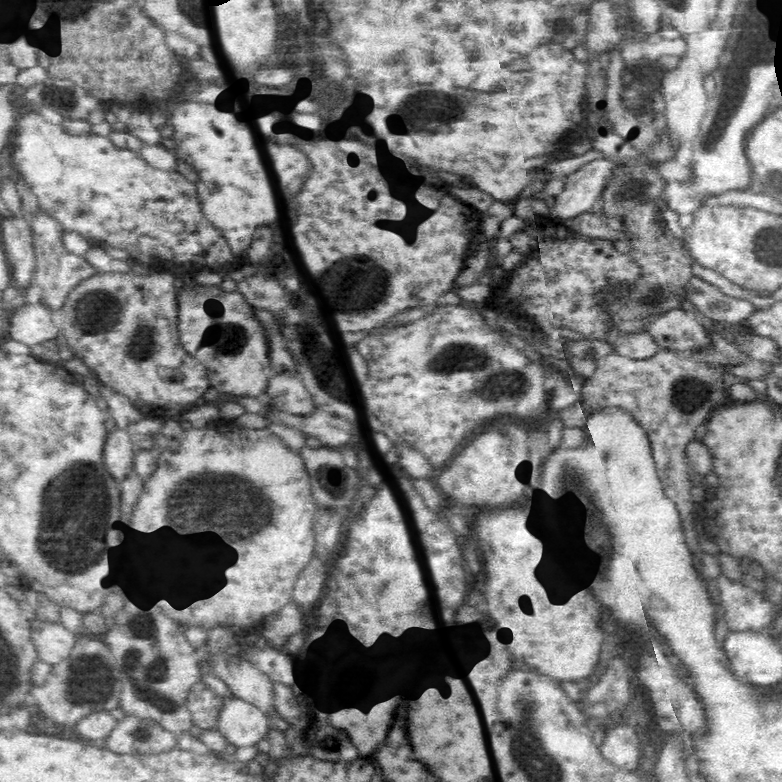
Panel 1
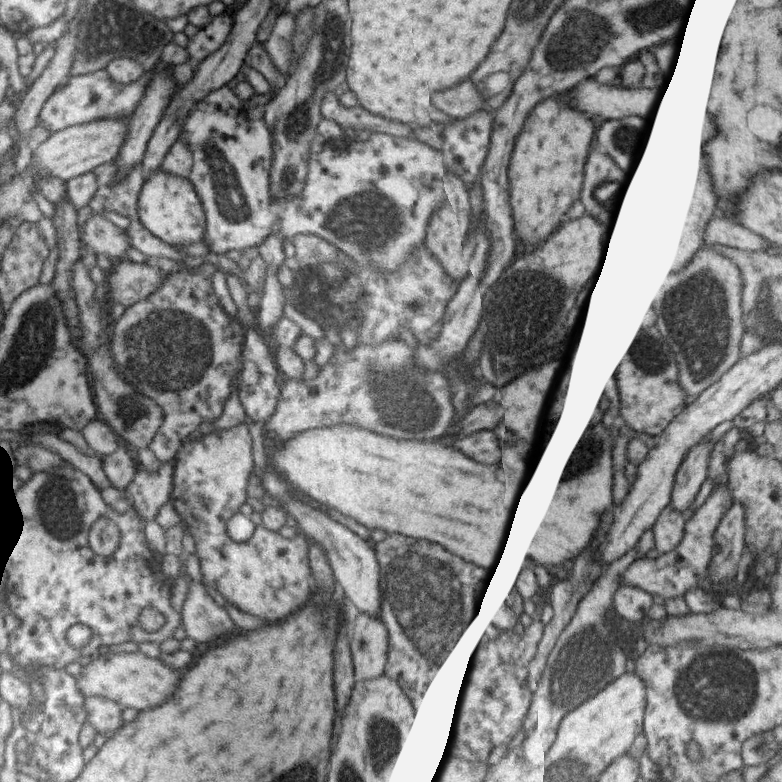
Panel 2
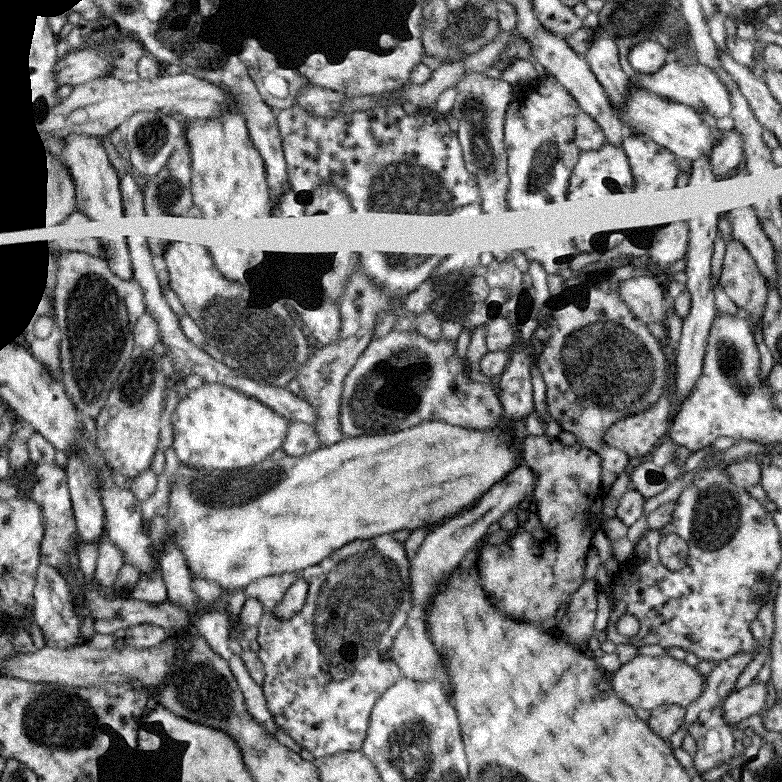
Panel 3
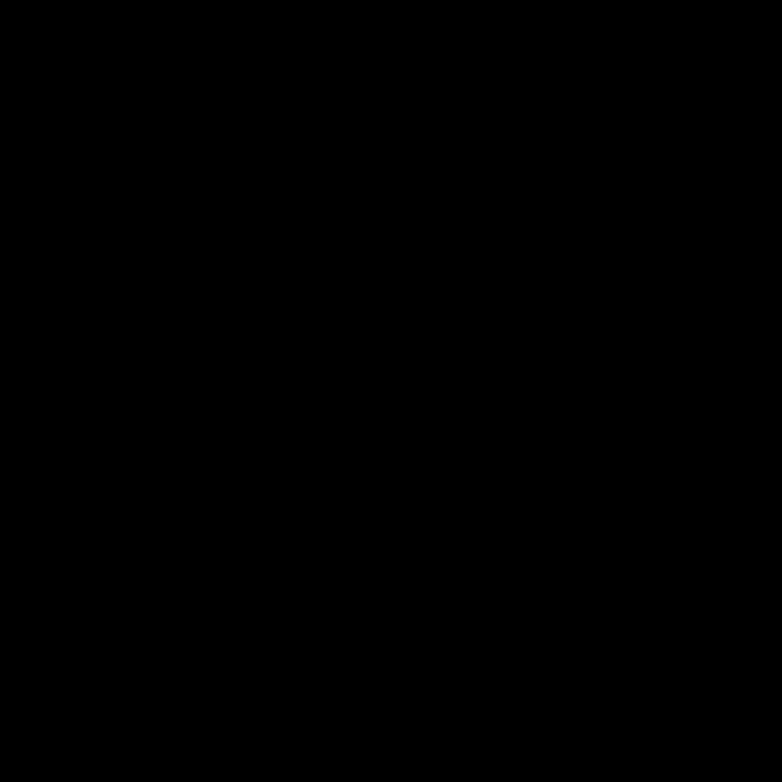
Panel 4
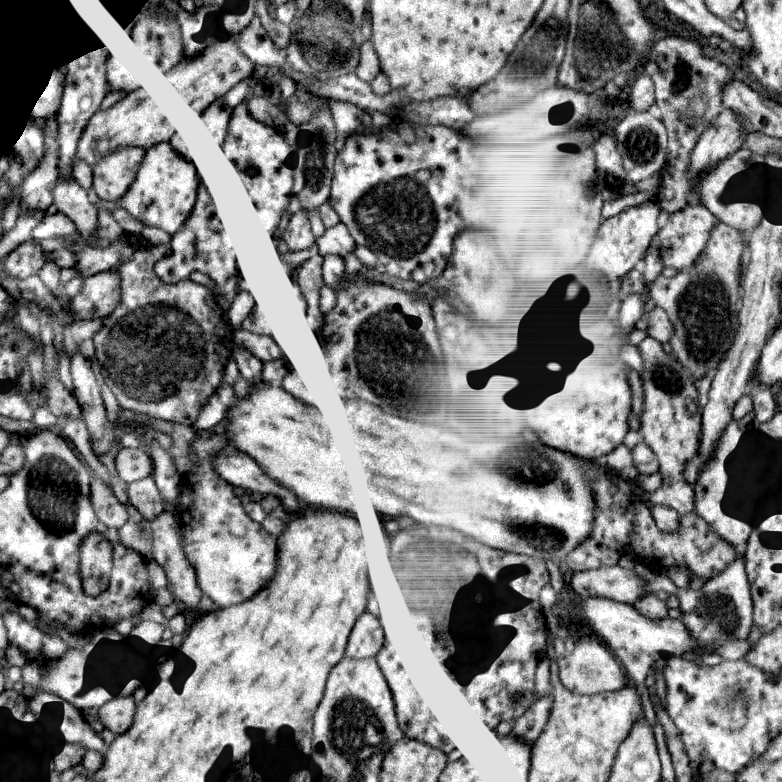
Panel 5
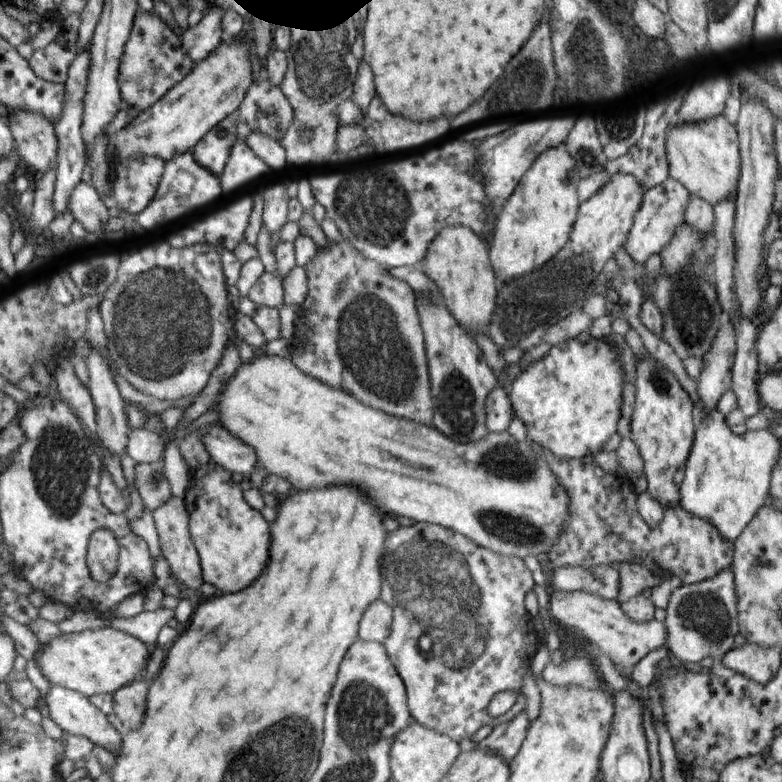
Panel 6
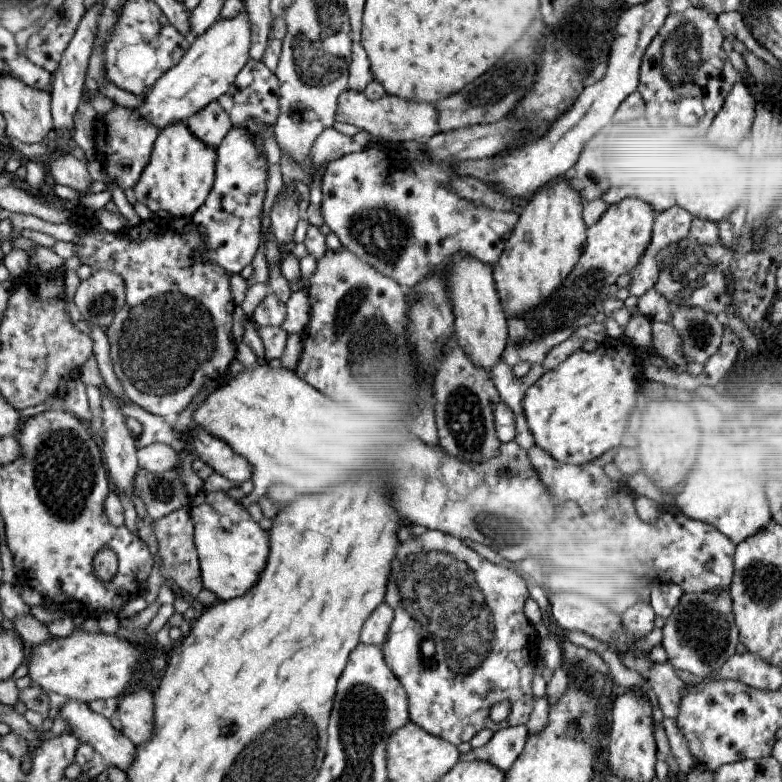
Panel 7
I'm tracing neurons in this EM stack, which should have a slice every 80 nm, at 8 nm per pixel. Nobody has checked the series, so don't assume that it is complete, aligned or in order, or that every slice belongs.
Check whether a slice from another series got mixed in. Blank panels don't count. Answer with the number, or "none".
1

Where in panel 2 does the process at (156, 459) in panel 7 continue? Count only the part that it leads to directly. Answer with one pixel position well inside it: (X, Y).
(118, 468)

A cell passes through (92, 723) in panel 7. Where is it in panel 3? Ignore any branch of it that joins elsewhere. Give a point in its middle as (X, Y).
(745, 703)

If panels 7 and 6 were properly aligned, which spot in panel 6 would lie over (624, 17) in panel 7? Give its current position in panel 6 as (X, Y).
(634, 47)

